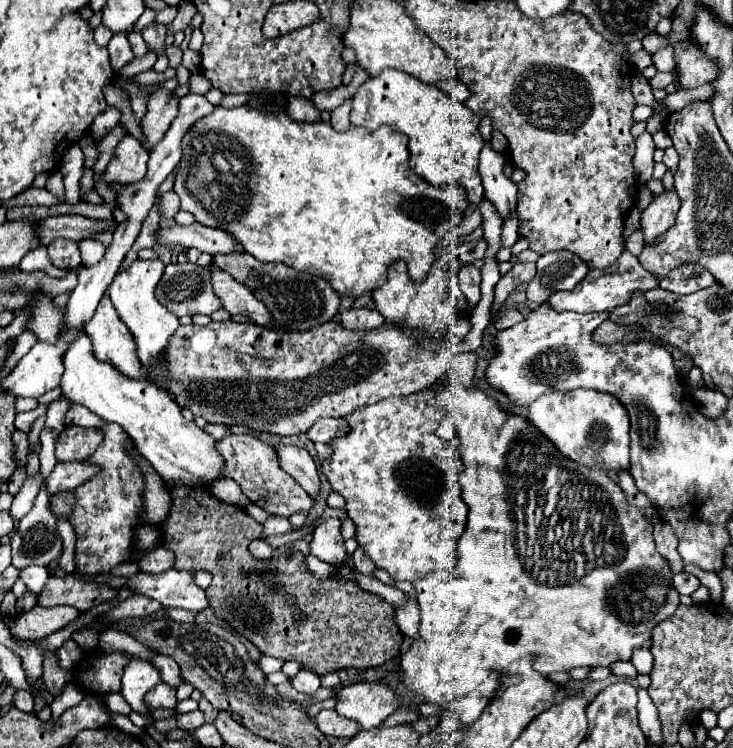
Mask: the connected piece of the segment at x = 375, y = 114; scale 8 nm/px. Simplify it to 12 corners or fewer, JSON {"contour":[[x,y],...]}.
{"contour":[[399,70],[367,78],[351,124],[409,138],[409,168],[483,200],[481,118]]}

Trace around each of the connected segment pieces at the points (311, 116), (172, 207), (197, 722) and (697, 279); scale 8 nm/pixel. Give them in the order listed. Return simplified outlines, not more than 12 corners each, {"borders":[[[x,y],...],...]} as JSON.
{"borders":[[[303,96],[287,98],[287,114],[297,122],[315,122],[321,112]],[[173,190],[161,194],[159,216],[175,218],[179,196]],[[201,710],[177,714],[177,728],[193,730],[205,722]],[[681,266],[663,284],[673,294],[713,286],[703,266]]]}

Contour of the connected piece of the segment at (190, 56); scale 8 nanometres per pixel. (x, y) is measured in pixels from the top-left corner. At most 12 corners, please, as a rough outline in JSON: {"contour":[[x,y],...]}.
{"contour":[[191,48],[183,52],[183,66],[199,70],[201,56]]}

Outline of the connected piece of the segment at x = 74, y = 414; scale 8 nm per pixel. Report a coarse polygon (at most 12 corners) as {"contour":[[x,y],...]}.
{"contour":[[71,404],[65,424],[99,428],[103,420],[85,406]]}

